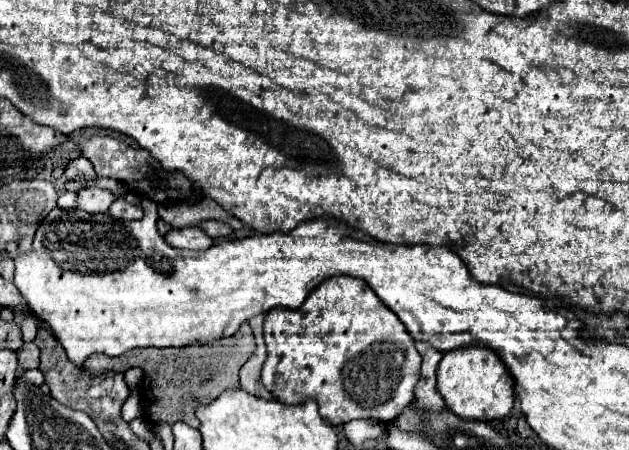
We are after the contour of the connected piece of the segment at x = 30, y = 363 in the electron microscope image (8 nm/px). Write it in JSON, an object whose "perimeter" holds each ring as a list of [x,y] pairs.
{"perimeter":[[[36,346],[22,348],[22,350],[18,350],[16,354],[18,354],[18,364],[20,364],[24,370],[38,366],[38,356],[40,356],[40,352],[38,352]]]}

